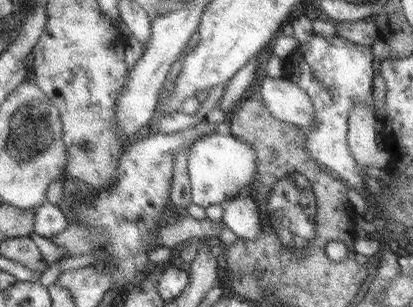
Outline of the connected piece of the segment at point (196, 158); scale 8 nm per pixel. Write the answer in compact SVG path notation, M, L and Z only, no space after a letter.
M211 132L198 138L190 146L188 173L191 183L192 202L207 208L211 204L224 205L235 198L242 188L251 188L258 171L258 156L255 149L235 135Z

